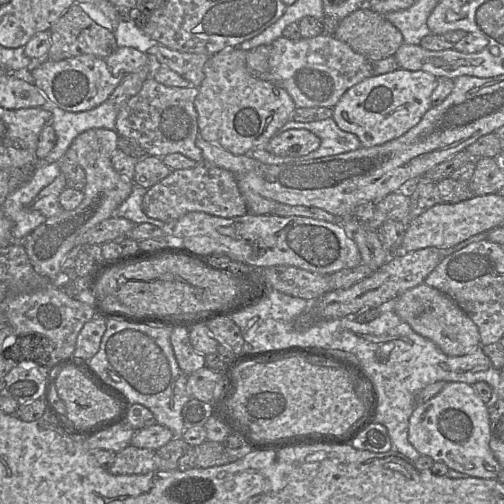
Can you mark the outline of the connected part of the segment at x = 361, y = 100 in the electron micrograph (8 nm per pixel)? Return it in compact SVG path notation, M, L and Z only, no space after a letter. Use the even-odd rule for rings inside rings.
M397 69L371 76L349 88L333 107L332 118L337 126L355 134L362 147L382 145L397 139L415 127L432 107L431 96L437 77L424 71Z

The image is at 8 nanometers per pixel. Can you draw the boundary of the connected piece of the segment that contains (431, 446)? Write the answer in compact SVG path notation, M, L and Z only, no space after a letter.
M463 382L446 383L436 396L417 405L409 419L408 440L421 455L429 456L435 462L443 462L450 469L469 477L497 479L502 468L490 449L491 437L488 405L478 397L472 385Z

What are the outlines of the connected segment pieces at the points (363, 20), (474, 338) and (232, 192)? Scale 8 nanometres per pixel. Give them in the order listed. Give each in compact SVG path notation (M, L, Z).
M369 7L345 17L332 36L371 62L393 56L404 43L402 33Z
M422 283L390 301L393 311L403 321L416 333L432 341L448 356L463 356L482 346L477 325L453 299L436 288Z
M205 161L193 168L172 170L166 178L147 189L142 200L142 209L148 217L165 224L173 224L189 212L204 212L222 218L248 213L234 174Z

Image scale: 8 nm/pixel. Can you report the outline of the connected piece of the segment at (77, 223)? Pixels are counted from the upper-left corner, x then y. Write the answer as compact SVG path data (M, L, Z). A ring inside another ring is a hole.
M89 129L79 134L71 143L69 149L64 155L64 158L70 163L75 163L80 166L86 176L86 184L83 190L84 198L81 204L72 211L63 211L61 214L49 218L37 227L25 240L14 241L21 242L25 247L29 261L38 274L44 276L51 281L61 277L61 266L67 254L72 251L80 243L80 236L89 231L91 228L100 224L102 221L111 218L118 207L130 196L134 182L126 177L122 177L112 165L112 155L118 149L117 141L119 135L116 131L108 129Z

